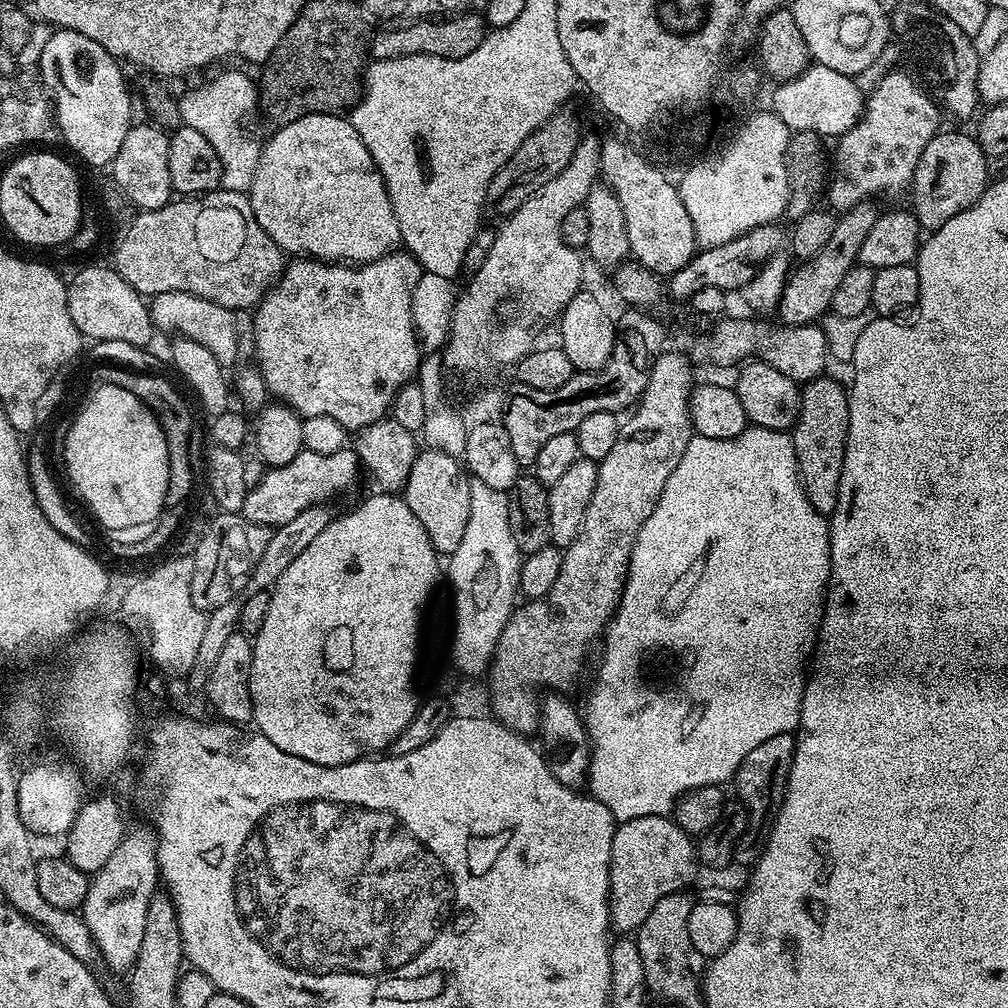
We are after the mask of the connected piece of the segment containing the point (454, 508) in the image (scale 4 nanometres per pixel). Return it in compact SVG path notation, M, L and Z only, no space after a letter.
M421 451L414 466L410 466L408 481L402 489L402 499L406 506L410 506L410 510L414 510L414 518L422 522L422 530L426 530L426 538L434 546L437 554L451 554L458 550L462 537L466 535L466 522L470 522L470 476L465 465L457 457L445 452Z

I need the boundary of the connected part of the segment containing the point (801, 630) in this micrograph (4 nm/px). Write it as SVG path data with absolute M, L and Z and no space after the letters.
M748 426L729 440L693 435L690 446L686 446L686 454L682 454L682 462L678 462L670 478L666 478L666 486L650 518L646 518L642 530L638 530L628 563L628 577L624 580L624 593L602 633L604 649L600 652L596 681L584 700L584 708L582 706L583 726L591 744L586 788L595 800L610 810L617 822L668 816L675 809L677 800L687 792L711 784L723 785L724 780L731 781L746 754L762 746L766 738L783 732L795 733L799 729L804 685L816 650L816 635L820 633L824 598L832 573L828 526L829 521L810 506L800 484L794 442L788 432Z

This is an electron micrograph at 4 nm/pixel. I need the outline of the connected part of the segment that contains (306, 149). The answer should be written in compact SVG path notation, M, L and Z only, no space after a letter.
M315 112L309 116L300 116L294 122L277 127L275 131L276 133L269 138L268 144L266 140L261 147L260 161L254 170L252 185L249 186L246 195L248 201L252 203L254 218L258 218L258 226L262 226L262 230L266 230L266 234L280 249L287 249L289 253L292 251L291 255L296 258L343 262L355 266L374 262L385 256L386 253L393 251L401 243L398 218L394 218L394 206L390 202L390 194L386 190L382 174L376 169L374 158L370 158L370 150L366 150L362 138L358 138L358 130L354 130L351 119L340 114L318 114Z

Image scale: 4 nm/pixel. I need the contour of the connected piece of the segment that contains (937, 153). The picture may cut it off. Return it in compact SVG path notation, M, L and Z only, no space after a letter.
M941 130L936 133L934 138L930 138L930 142L926 142L926 150L922 150L922 158L918 158L918 166L914 170L910 189L911 211L917 222L920 223L921 229L935 230L941 228L946 226L946 222L950 222L950 218L954 218L954 214L962 214L962 210L974 206L974 202L978 202L978 198L982 198L982 194L988 188L989 183L990 160L980 149L979 139L975 135L967 136L964 132Z

